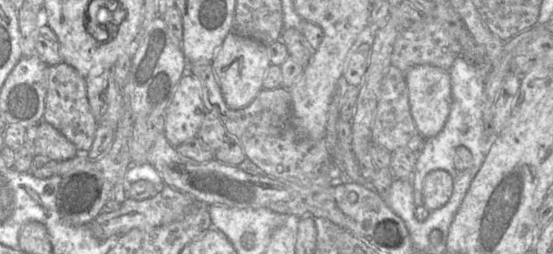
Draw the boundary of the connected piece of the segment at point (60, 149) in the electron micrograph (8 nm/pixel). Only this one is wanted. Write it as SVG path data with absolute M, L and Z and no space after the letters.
M42 120L37 127L36 148L39 154L62 161L79 153L75 145L51 124Z

